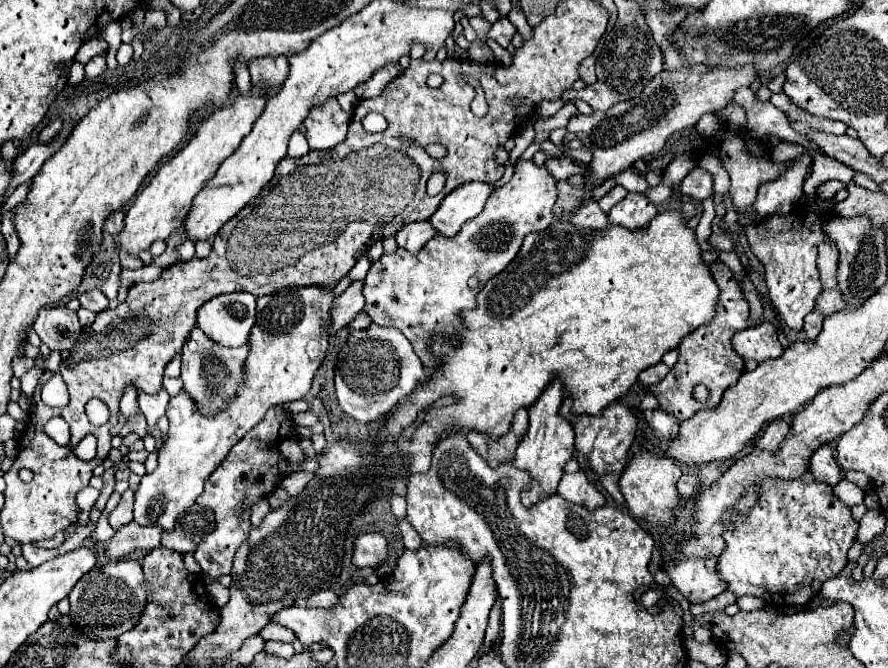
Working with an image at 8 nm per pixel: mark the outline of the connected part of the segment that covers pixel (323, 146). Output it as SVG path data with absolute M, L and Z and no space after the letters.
M336 98L312 108L312 112L308 112L308 118L304 120L310 150L330 150L344 142L348 124L350 118Z

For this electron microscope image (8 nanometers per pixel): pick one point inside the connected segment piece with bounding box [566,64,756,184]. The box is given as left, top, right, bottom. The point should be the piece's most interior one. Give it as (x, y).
(673, 101)

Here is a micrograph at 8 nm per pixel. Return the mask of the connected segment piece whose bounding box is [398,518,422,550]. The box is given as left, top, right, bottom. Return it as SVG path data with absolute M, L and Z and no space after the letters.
M400 518L398 520L398 526L400 526L400 534L402 534L402 540L404 540L404 546L408 550L418 550L422 546L422 540L414 532L414 528L408 528L408 520L406 518Z

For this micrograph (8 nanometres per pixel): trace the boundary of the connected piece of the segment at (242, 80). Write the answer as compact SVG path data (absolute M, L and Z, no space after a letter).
M238 62L234 66L234 70L236 70L236 88L238 88L240 94L246 94L250 89L250 74L248 74L246 66L244 64L238 64Z

